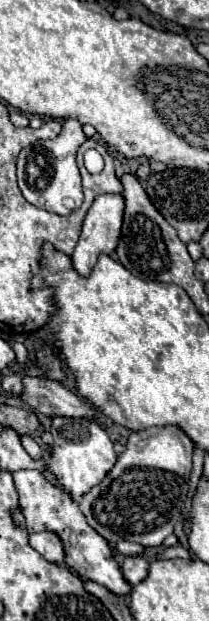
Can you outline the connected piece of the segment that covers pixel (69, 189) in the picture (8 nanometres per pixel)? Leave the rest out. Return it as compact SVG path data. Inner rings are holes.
M66 119L62 123L62 131L56 139L50 141L36 141L30 147L20 151L18 157L18 187L22 195L36 207L42 207L56 215L70 215L82 205L82 187L80 187L80 171L76 165L78 147L86 141L82 133L82 125L76 119Z

